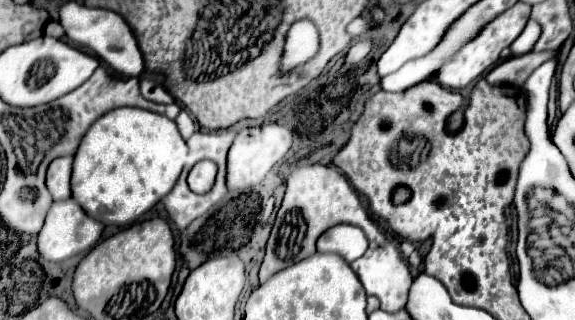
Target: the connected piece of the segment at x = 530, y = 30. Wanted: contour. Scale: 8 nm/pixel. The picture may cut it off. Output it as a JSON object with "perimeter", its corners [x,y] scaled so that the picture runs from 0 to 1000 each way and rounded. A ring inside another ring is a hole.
{"perimeter":[[[920,69],[920,75],[913,81],[913,94],[903,106],[903,119],[885,144],[885,150],[889,150],[889,169],[892,169],[892,175],[910,175],[910,169],[923,163],[927,144],[930,144],[930,131],[937,125],[937,106],[941,106],[937,75]]]}

